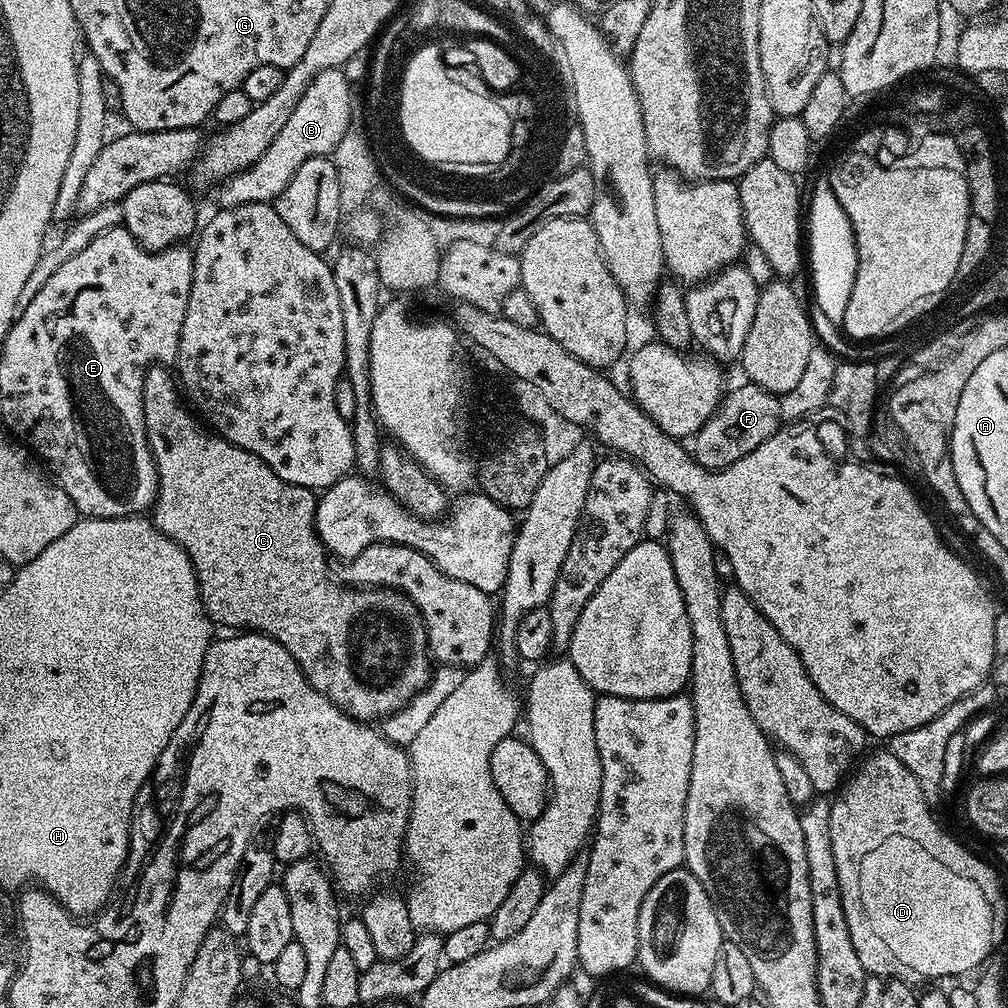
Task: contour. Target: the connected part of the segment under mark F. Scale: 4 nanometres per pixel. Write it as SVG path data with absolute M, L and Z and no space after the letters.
M743 383L721 399L716 413L700 427L691 441L690 451L704 468L729 468L738 462L738 458L746 458L750 450L758 450L758 446L762 446L762 442L766 442L766 438L770 438L782 426L780 396L762 390L762 386L757 384Z

